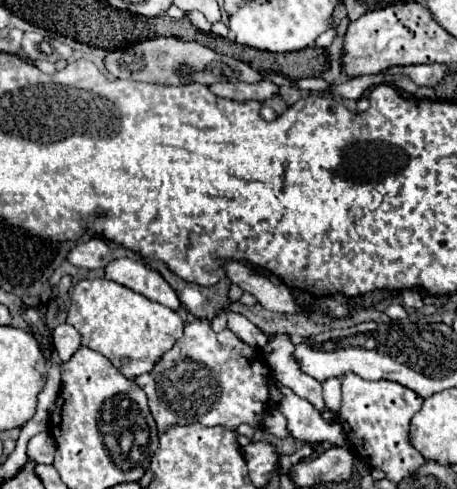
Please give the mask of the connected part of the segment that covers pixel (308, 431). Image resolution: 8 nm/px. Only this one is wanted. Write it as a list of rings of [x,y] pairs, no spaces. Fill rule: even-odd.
[[[275,380],[271,382],[271,400],[277,404],[277,410],[285,414],[293,438],[303,442],[331,442],[347,448],[347,434],[339,422],[325,422],[307,400]]]

